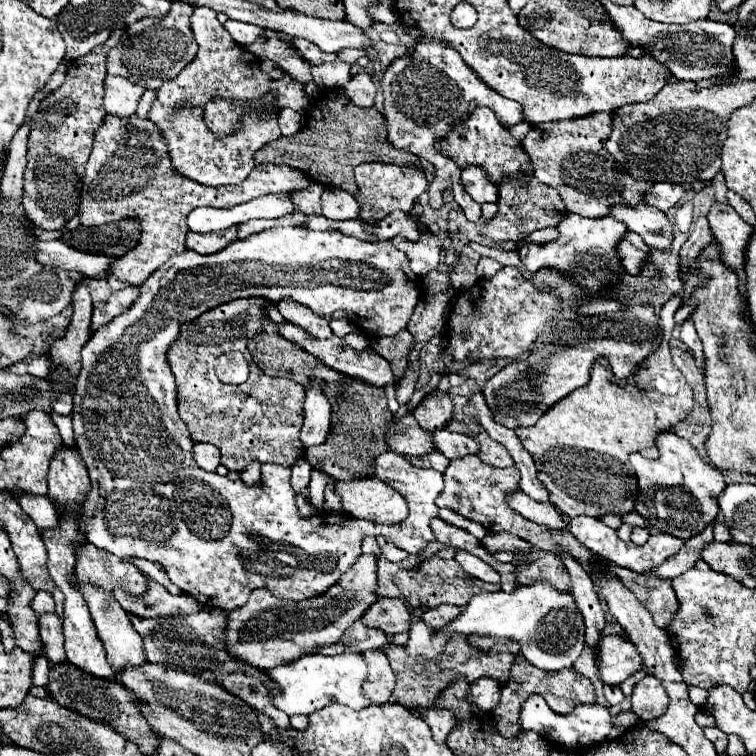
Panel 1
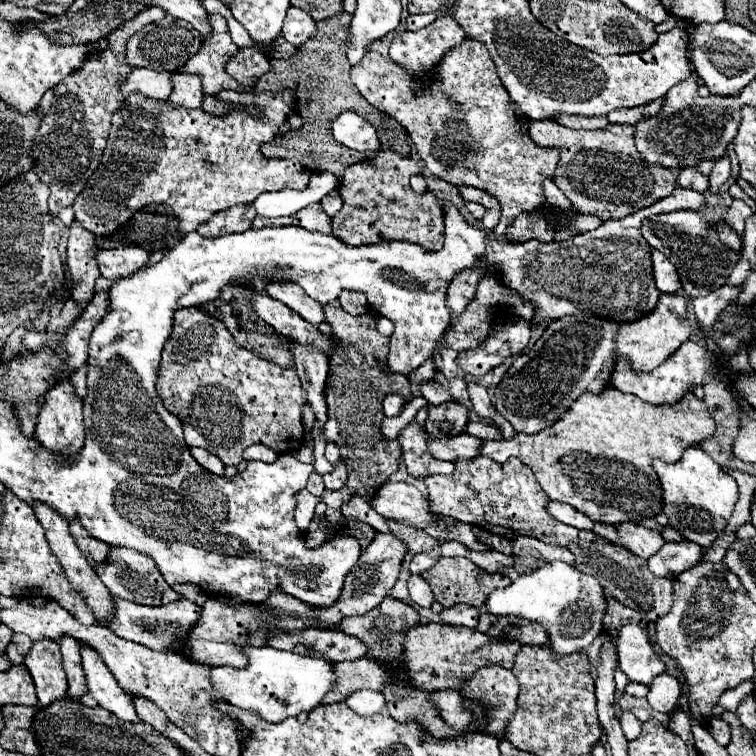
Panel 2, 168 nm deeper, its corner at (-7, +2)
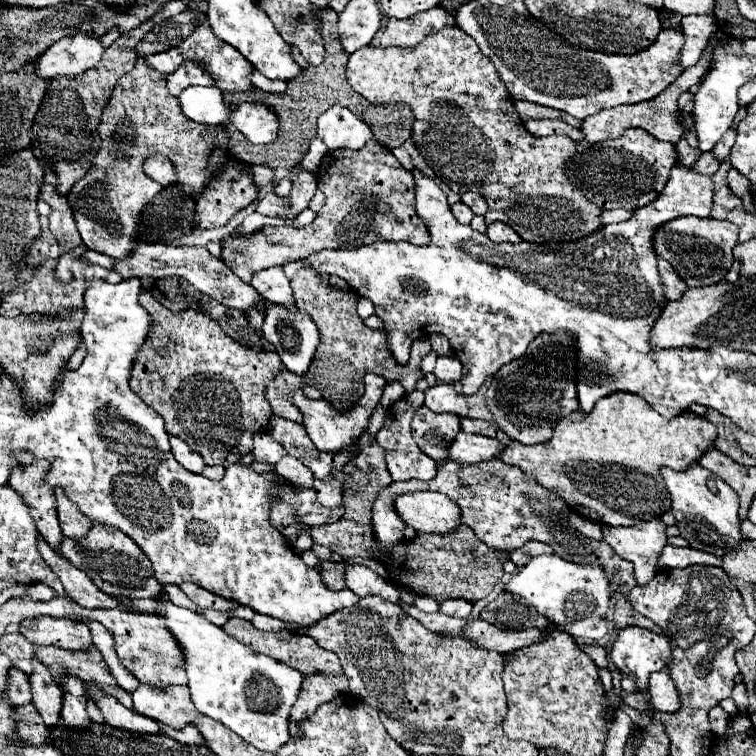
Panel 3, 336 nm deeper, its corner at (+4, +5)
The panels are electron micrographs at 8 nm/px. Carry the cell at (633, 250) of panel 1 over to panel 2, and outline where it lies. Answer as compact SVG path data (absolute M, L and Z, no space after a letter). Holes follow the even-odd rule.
M652 249L652 259L654 259L654 279L656 279L656 287L662 293L676 293L682 289L678 273L674 269L674 265L666 259L664 253Z

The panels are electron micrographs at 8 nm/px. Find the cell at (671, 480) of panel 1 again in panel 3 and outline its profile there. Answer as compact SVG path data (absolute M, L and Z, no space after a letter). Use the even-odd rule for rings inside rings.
M699 462L683 472L661 468L661 476L671 496L671 512L675 514L679 534L689 542L691 548L723 556L725 552L733 550L739 540L743 540L739 534L741 520L737 518L739 498L725 480L699 466Z

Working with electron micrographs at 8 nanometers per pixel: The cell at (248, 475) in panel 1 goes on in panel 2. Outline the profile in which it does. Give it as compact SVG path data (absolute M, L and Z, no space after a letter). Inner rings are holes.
M250 445L248 449L244 449L242 457L246 461L264 461L264 463L274 463L280 455L276 451L272 451L266 445Z

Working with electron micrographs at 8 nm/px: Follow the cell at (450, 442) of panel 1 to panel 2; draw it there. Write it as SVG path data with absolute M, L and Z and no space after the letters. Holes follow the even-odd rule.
M606 387L600 395L592 397L592 393L584 393L576 405L568 413L564 413L562 421L556 421L552 429L544 429L536 435L516 433L512 439L484 441L480 456L490 457L498 463L504 463L510 457L518 457L524 465L532 469L536 481L546 489L552 501L568 503L574 509L588 515L592 521L620 525L624 521L642 521L662 513L662 487L658 475L652 469L654 459L662 459L666 463L676 463L682 459L682 453L698 445L716 433L716 423L710 417L704 401L696 399L694 393L688 393L680 405L652 405L640 401L636 395L620 393L618 389Z

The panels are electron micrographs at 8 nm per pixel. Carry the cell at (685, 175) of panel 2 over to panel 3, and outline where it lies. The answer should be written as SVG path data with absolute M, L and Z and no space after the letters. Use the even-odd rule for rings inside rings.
M703 152L691 166L691 170L695 174L705 174L705 176L713 176L717 172L717 168L719 168L719 162L715 160L713 152Z

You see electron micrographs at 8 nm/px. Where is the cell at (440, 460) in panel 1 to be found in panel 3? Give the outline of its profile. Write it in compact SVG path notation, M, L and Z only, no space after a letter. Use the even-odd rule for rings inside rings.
M413 390L409 394L405 394L399 402L395 402L389 410L387 410L387 418L385 418L385 424L383 428L377 432L377 442L379 446L385 450L385 458L387 458L387 468L391 472L391 478L393 482L399 482L399 480L411 480L411 478L417 478L417 480L431 480L435 474L437 474L437 464L433 462L433 458L429 458L427 454L421 452L421 448L415 444L413 436L411 436L411 420L413 420L413 414L415 410L423 404L423 392L419 390Z

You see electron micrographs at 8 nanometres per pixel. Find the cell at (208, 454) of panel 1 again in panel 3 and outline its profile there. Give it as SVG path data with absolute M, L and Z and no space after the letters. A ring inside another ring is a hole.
M171 436L171 450L173 450L173 454L175 454L175 458L177 458L177 462L181 464L181 466L185 466L187 470L191 470L191 472L203 472L203 468L205 468L205 462L199 458L199 454L197 452L193 452L181 438L175 438L175 436Z

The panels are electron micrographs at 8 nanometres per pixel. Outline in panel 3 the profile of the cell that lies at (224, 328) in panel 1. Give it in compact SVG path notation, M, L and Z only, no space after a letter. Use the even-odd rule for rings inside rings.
M145 292L139 300L141 306L145 306L147 312L153 316L153 326L147 334L143 348L135 358L131 370L131 390L147 406L153 406L153 410L157 410L163 416L167 432L183 438L197 454L201 454L205 464L223 464L229 454L247 452L251 448L253 434L265 432L265 428L269 432L269 418L273 412L265 396L265 390L267 384L271 384L275 376L285 370L281 358L277 358L275 352L249 350L237 344L219 328L219 324L213 318L205 314L199 314L195 310L171 312L151 296L151 292Z

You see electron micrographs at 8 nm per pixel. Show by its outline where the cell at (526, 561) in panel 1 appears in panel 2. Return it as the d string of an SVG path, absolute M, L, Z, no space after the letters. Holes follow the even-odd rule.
M518 537L514 541L514 553L515 560L514 569L518 573L532 573L534 569L538 569L540 565L546 565L550 561L564 561L568 565L574 563L574 557L568 549L564 547L556 547L556 545L546 545L538 539L530 539L530 537Z

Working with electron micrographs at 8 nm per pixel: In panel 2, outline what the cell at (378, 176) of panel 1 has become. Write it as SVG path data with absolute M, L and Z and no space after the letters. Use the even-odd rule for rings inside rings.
M378 151L372 159L350 165L340 179L342 209L332 217L332 235L346 245L374 245L382 241L410 241L428 251L444 245L444 211L432 191L422 195L410 187L410 177L422 173L412 157Z

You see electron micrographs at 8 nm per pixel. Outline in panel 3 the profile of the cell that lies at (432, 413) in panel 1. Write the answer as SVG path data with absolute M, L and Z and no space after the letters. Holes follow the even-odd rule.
M419 406L411 424L411 434L417 446L433 460L445 460L449 442L459 432L459 416L435 414L427 406Z

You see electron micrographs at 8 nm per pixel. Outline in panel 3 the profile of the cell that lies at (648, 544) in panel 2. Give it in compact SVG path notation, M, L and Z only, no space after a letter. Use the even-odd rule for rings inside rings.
M661 520L637 522L637 526L603 526L603 540L613 550L633 562L637 584L645 586L655 576L655 560L667 544L665 524Z

